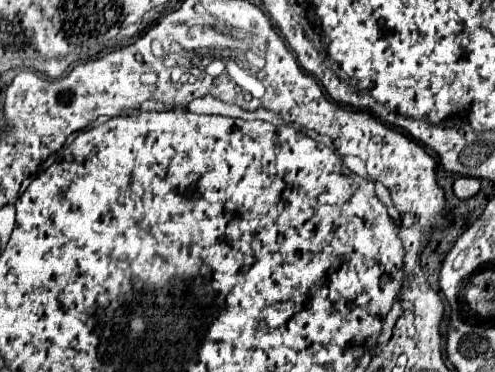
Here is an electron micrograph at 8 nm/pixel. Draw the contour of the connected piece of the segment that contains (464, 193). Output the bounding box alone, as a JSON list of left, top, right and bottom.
[453,178,479,198]

